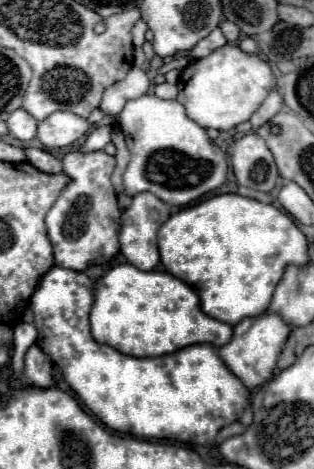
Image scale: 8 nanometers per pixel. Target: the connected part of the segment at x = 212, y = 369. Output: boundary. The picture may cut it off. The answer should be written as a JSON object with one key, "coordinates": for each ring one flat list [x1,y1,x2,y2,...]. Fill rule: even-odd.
{"coordinates":[[53,266,39,282,31,296,35,328,39,332,37,346,49,360,61,368,63,380,79,396,79,400,111,430,137,438,177,440,189,444,213,444,219,428,235,422,247,406,249,390,229,372,217,350,209,344,195,344,159,358,133,358,117,352,107,344,99,344,91,336,91,304,95,300,95,280,83,272]]}

